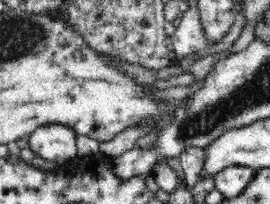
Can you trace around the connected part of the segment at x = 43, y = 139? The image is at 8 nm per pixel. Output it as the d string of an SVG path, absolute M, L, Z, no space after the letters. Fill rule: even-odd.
M51 124L39 127L32 132L29 135L28 144L37 156L63 164L77 156L77 136L72 128Z

